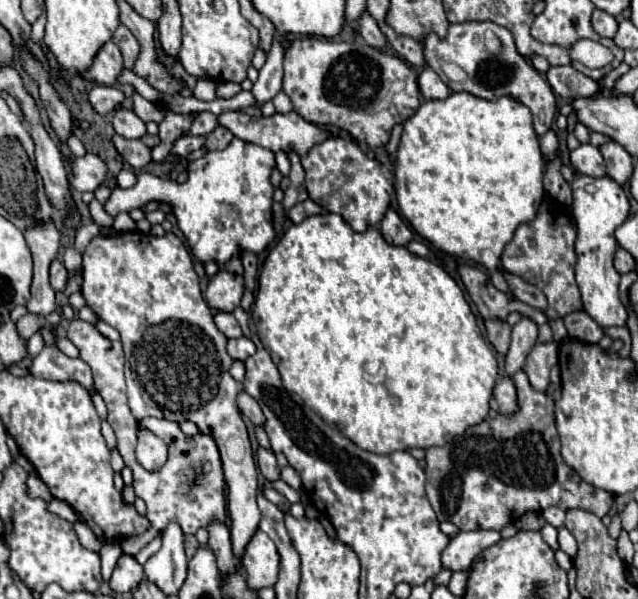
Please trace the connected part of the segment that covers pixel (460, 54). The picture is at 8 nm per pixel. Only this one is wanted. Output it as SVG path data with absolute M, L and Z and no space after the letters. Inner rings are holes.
M462 22L462 24L450 24L446 38L440 38L438 34L426 34L422 40L424 44L424 60L426 66L430 66L452 92L470 92L484 100L496 100L500 96L512 96L518 102L526 104L532 110L534 116L534 130L538 136L542 136L546 130L550 130L554 116L556 116L556 98L550 88L550 84L536 72L536 68L516 50L512 32L504 26L498 26L494 22ZM436 56L442 56L444 60L450 60L458 64L466 74L468 80L464 82L452 82L446 78L442 68L438 66Z

